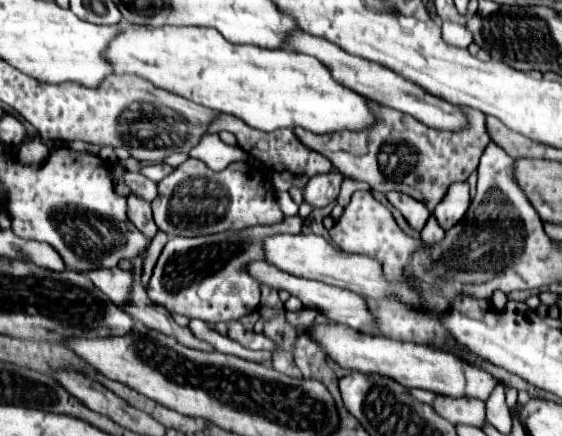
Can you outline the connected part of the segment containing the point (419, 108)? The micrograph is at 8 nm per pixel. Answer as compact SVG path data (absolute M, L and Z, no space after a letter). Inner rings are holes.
M294 33L294 41L290 41L290 47L298 53L306 53L306 55L312 55L316 57L318 61L322 61L326 67L332 69L334 73L334 79L350 89L354 89L356 93L380 103L380 105L386 105L386 107L392 107L396 111L402 111L402 113L408 113L412 115L414 119L418 119L420 123L424 123L426 127L432 127L432 129L438 129L438 131L464 131L468 129L468 117L456 107L456 105L450 105L448 101L442 101L440 97L428 93L426 89L422 89L420 85L404 79L402 75L394 73L392 69L380 65L380 63L372 63L372 61L366 61L364 57L356 57L356 55L350 55L346 53L344 49L340 49L338 45L322 39L322 37L314 37L314 35L308 35L308 33Z

